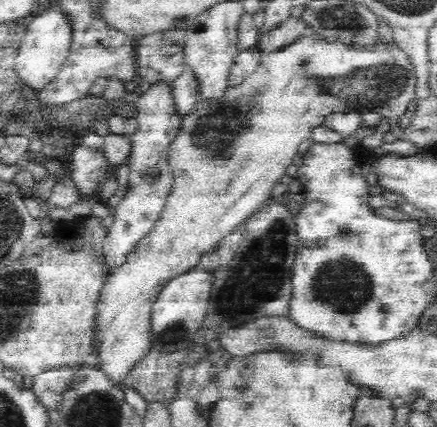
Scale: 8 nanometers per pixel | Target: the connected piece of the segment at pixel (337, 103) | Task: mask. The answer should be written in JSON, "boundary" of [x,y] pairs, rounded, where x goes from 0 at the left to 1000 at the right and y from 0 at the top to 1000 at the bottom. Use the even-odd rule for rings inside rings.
{"boundary":[[[700,75],[677,101],[627,119],[618,126],[597,129],[597,148],[590,152],[570,180],[563,180],[558,194],[542,204],[526,204],[517,213],[517,222],[508,232],[490,237],[469,237],[462,227],[449,241],[446,253],[414,279],[416,295],[407,316],[394,326],[394,335],[382,344],[382,370],[389,396],[396,405],[394,447],[382,464],[375,494],[371,494],[366,513],[352,522],[352,532],[334,555],[318,560],[304,593],[295,597],[288,616],[268,630],[245,635],[243,672],[233,677],[233,691],[224,700],[224,822],[233,822],[233,841],[222,845],[217,859],[229,862],[238,876],[252,881],[252,890],[265,902],[279,902],[281,888],[297,869],[309,845],[316,845],[327,831],[346,820],[346,719],[352,714],[366,679],[398,649],[430,639],[435,630],[451,625],[451,616],[469,593],[485,588],[499,567],[533,543],[545,527],[556,522],[581,499],[600,492],[611,475],[620,471],[622,445],[627,433],[641,424],[641,417],[654,405],[654,393],[668,382],[668,372],[682,358],[682,342],[696,333],[696,326],[712,323],[716,304],[737,295],[741,274],[751,274],[757,265],[865,265],[872,276],[881,276],[892,288],[913,283],[938,237],[950,232],[952,176],[947,157],[938,150],[938,138],[924,122],[899,101],[874,101],[865,96],[865,105],[856,110],[801,110],[771,96],[746,96],[728,87],[721,77]]]}

